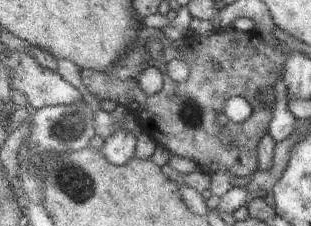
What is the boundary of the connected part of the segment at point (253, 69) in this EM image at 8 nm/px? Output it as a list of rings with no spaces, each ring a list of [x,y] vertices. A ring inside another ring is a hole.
[[[141,26],[131,48],[127,48],[127,52],[117,58],[111,71],[97,72],[83,68],[80,70],[81,82],[100,101],[113,99],[125,105],[138,118],[143,132],[149,134],[157,145],[164,146],[171,155],[177,154],[193,160],[207,174],[223,171],[233,177],[243,177],[256,173],[257,144],[268,133],[274,106],[263,106],[255,97],[261,88],[274,90],[275,81],[285,70],[289,56],[287,48],[283,43],[270,46],[255,32],[235,29],[214,30],[208,36],[193,31],[183,35],[179,43],[170,42],[162,30]],[[149,38],[155,38],[163,44],[163,50],[157,58],[151,58],[145,50],[145,42]],[[173,58],[183,58],[189,66],[190,72],[185,81],[175,82],[167,75],[166,63]],[[146,67],[161,70],[165,86],[156,95],[145,96],[139,90],[137,78]],[[232,96],[248,98],[252,104],[252,114],[243,122],[232,122],[229,127],[220,128],[217,116],[225,112],[225,102]],[[221,136],[227,136],[229,142],[223,145]]]

